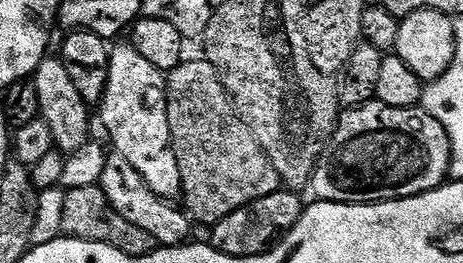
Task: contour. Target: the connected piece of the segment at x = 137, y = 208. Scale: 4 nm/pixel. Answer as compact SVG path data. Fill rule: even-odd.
M113 152L107 158L99 186L106 199L110 199L110 207L114 207L114 211L118 211L118 215L124 216L129 223L134 223L134 227L143 227L148 234L154 235L157 246L182 245L191 238L188 236L194 230L194 225L187 212L173 202L154 195L154 191L146 187L142 175L138 175L138 171L134 171L134 167L130 167L129 161L122 159L122 155Z

